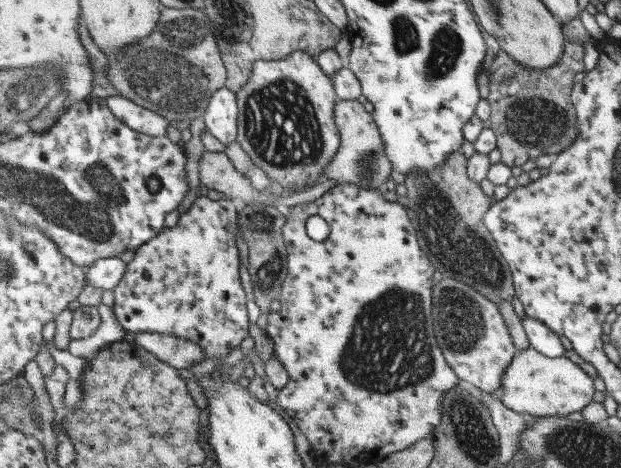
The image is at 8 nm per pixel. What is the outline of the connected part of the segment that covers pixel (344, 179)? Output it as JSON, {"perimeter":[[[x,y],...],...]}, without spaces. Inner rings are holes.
{"perimeter":[[[342,100],[336,103],[335,121],[338,125],[342,145],[334,160],[324,170],[323,179],[333,179],[337,185],[352,183],[364,188],[380,188],[385,190],[385,185],[391,179],[393,164],[386,154],[384,139],[380,134],[373,113],[364,108],[364,103],[358,100]]]}

